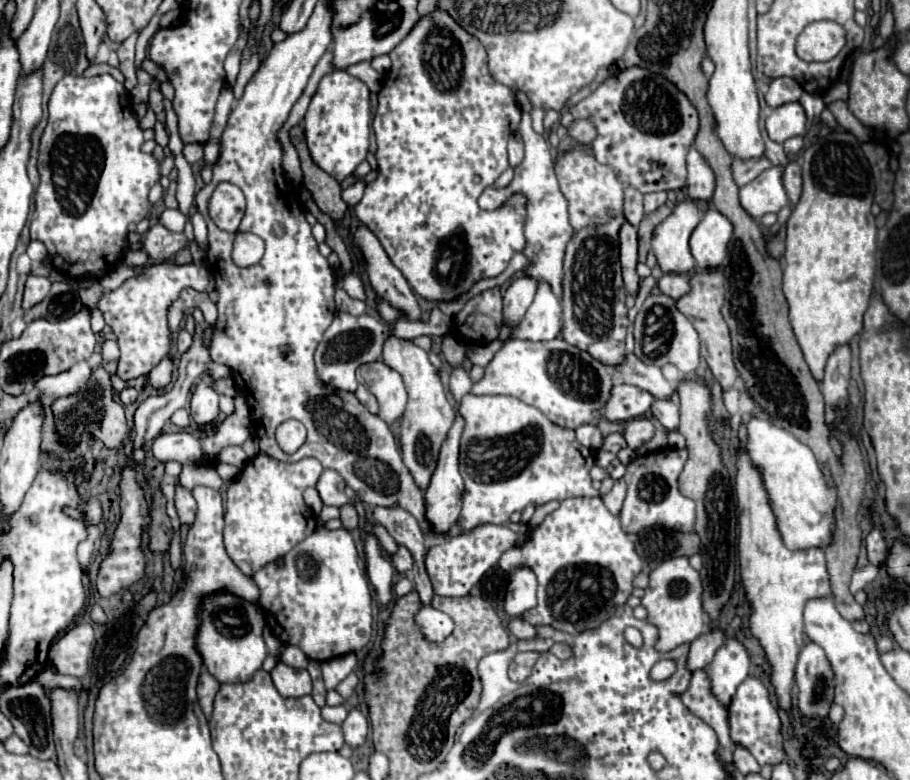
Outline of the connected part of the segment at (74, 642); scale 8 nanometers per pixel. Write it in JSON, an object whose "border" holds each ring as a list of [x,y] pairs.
{"border":[[[80,622],[70,630],[66,630],[50,646],[50,660],[56,664],[60,674],[82,678],[88,670],[92,644],[94,644],[92,626],[86,622]]]}

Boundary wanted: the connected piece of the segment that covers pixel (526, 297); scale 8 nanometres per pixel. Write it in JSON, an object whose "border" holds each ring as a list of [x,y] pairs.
{"border":[[[528,276],[512,280],[510,288],[504,294],[504,324],[510,330],[514,330],[524,320],[526,310],[534,302],[536,288],[538,288],[536,280],[528,278]]]}

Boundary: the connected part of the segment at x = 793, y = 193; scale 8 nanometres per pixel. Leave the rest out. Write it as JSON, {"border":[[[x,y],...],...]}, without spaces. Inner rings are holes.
{"border":[[[790,162],[786,168],[784,168],[784,174],[782,174],[782,180],[784,180],[784,188],[786,188],[786,194],[788,194],[788,200],[792,204],[798,202],[800,198],[800,192],[802,192],[802,176],[800,176],[800,164],[798,162]]]}

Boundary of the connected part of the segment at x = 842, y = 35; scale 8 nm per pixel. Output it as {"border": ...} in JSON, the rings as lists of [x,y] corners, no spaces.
{"border":[[[820,20],[806,26],[796,42],[796,52],[806,62],[828,62],[846,46],[846,30],[832,20]]]}

